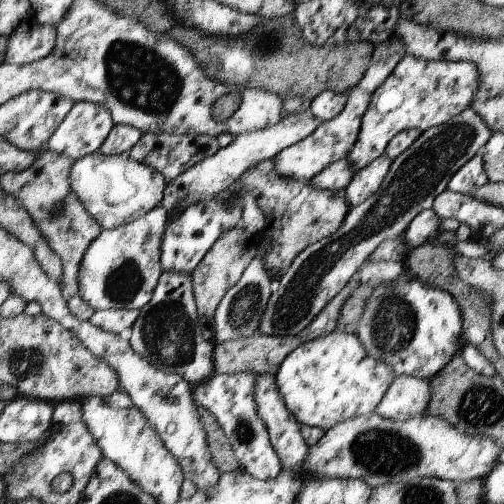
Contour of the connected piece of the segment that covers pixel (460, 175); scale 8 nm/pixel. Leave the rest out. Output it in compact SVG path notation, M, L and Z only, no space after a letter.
M482 149L476 153L474 158L471 158L452 178L447 184L447 189L452 192L460 192L460 194L474 194L478 188L482 188L489 183L488 175L484 170L484 156L485 150Z

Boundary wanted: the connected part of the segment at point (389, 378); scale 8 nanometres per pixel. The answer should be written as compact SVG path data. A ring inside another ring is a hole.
M334 331L328 336L318 337L309 343L302 344L282 362L281 370L276 374L278 392L286 402L286 408L293 413L301 425L323 428L325 431L336 427L338 423L374 413L394 382L395 374L391 366L382 360L374 360L366 352L365 345L356 333Z

